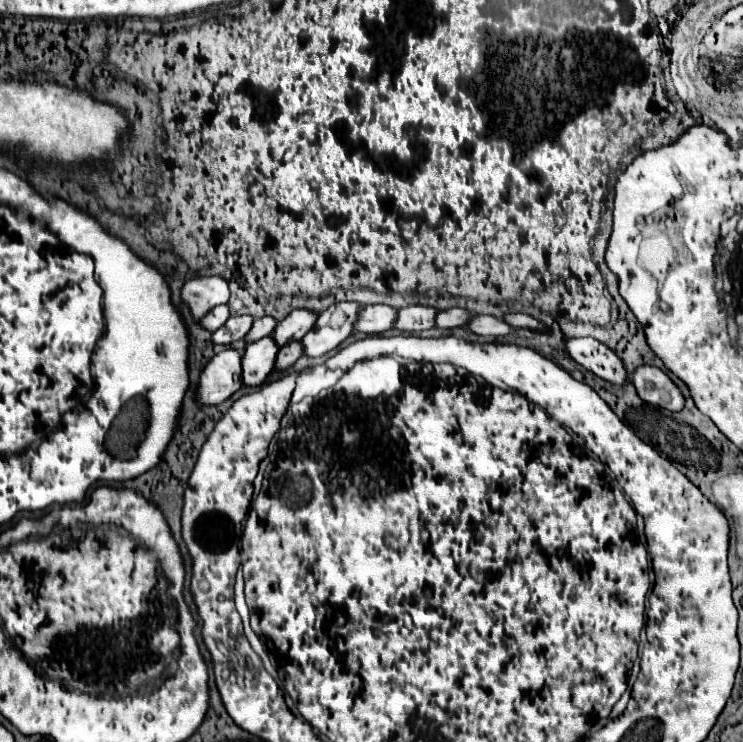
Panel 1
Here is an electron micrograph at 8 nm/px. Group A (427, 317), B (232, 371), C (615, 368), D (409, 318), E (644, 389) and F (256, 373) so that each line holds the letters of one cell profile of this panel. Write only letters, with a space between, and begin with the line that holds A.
A D
B
C
E
F

